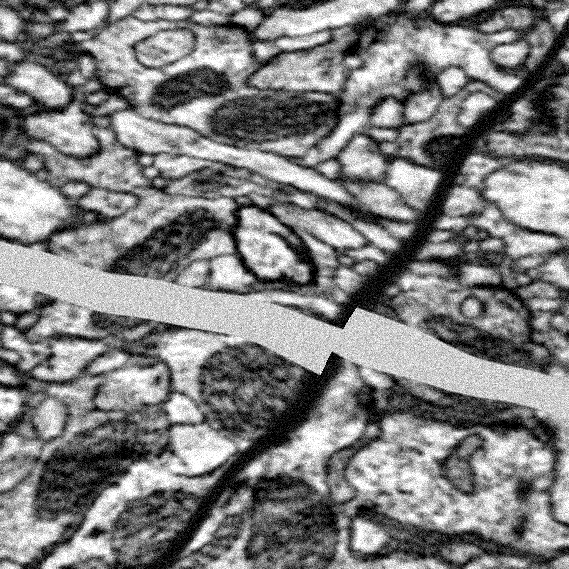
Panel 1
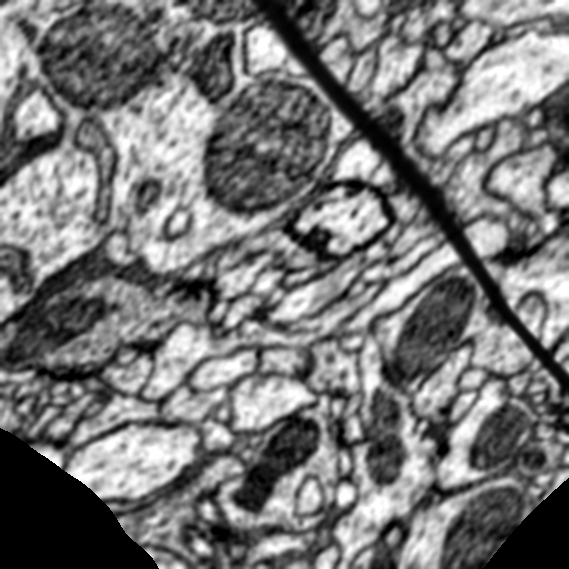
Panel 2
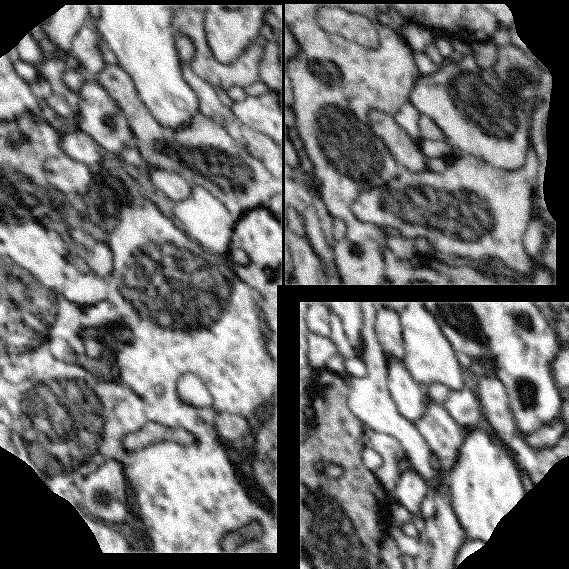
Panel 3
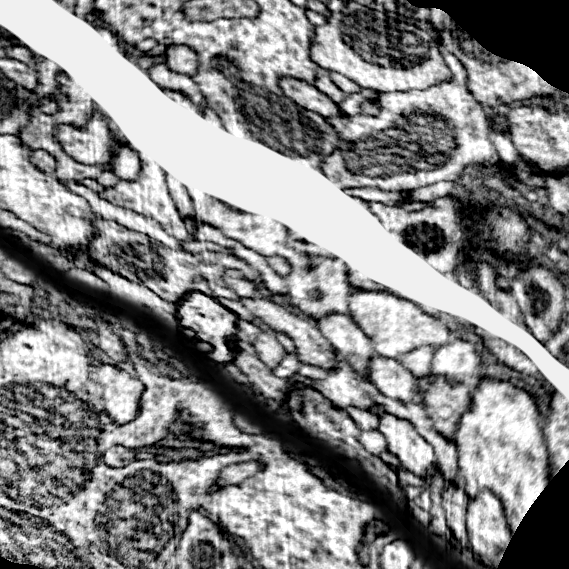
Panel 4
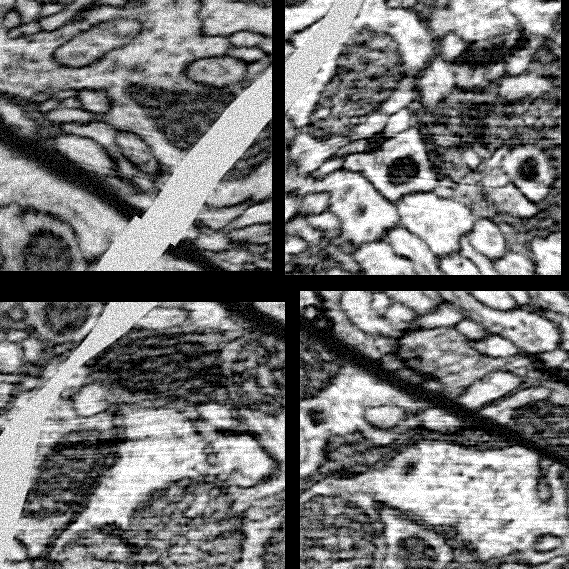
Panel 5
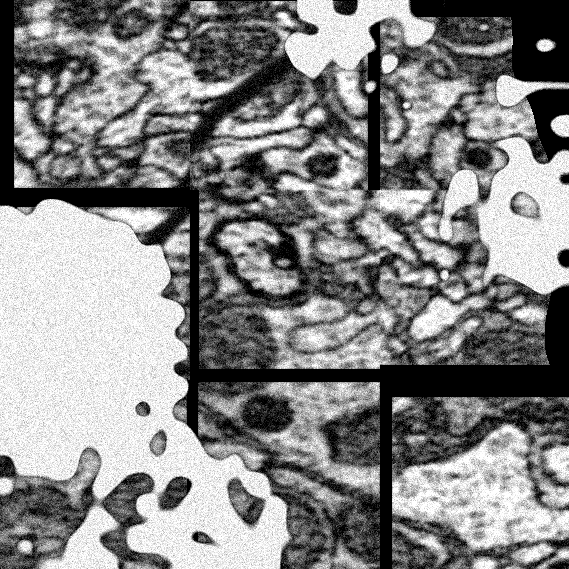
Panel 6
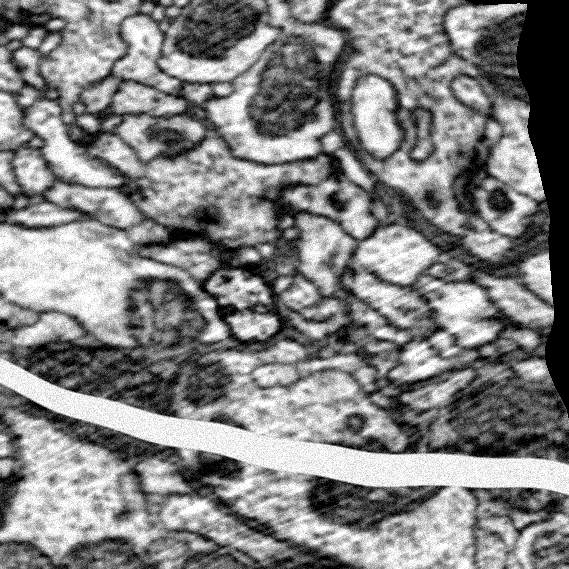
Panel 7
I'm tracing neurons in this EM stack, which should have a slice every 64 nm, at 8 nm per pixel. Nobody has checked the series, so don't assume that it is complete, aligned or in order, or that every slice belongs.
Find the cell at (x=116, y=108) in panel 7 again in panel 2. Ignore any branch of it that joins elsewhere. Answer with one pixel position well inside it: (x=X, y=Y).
(x=431, y=401)

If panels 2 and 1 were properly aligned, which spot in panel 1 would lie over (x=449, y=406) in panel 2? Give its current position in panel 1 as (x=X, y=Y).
(x=310, y=54)

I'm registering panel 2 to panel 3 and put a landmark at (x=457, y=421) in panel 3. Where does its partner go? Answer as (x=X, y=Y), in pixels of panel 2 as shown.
(x=194, y=428)

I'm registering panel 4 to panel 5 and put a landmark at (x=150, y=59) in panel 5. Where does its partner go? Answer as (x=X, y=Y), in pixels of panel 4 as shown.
(x=248, y=46)

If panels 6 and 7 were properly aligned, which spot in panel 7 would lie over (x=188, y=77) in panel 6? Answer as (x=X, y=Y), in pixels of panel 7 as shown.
(x=158, y=46)

